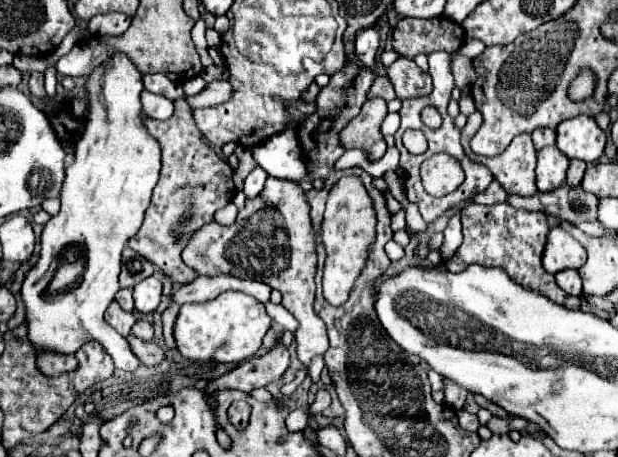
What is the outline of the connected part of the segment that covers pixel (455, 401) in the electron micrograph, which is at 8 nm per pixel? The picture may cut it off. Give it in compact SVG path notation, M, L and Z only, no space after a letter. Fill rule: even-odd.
M446 381L446 389L444 389L444 395L446 395L446 405L452 405L454 409L462 409L464 407L464 401L466 401L466 395L468 391Z

